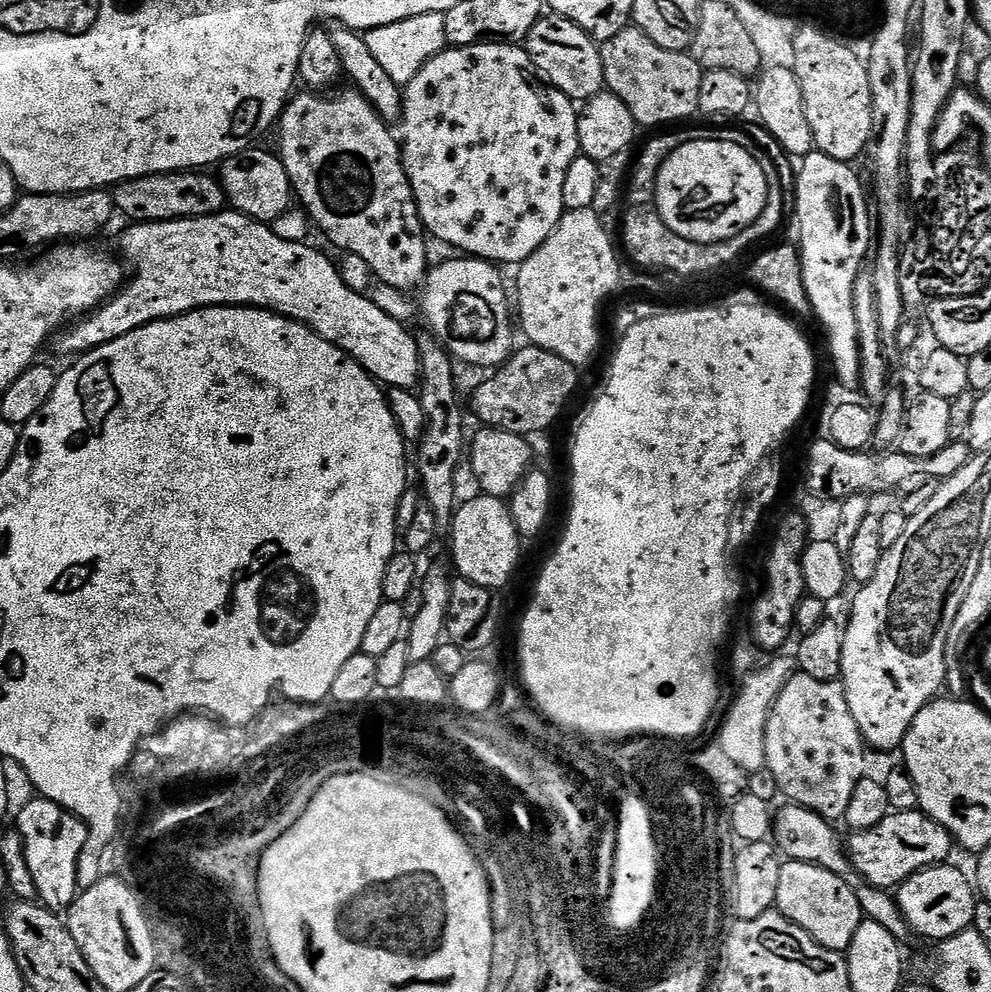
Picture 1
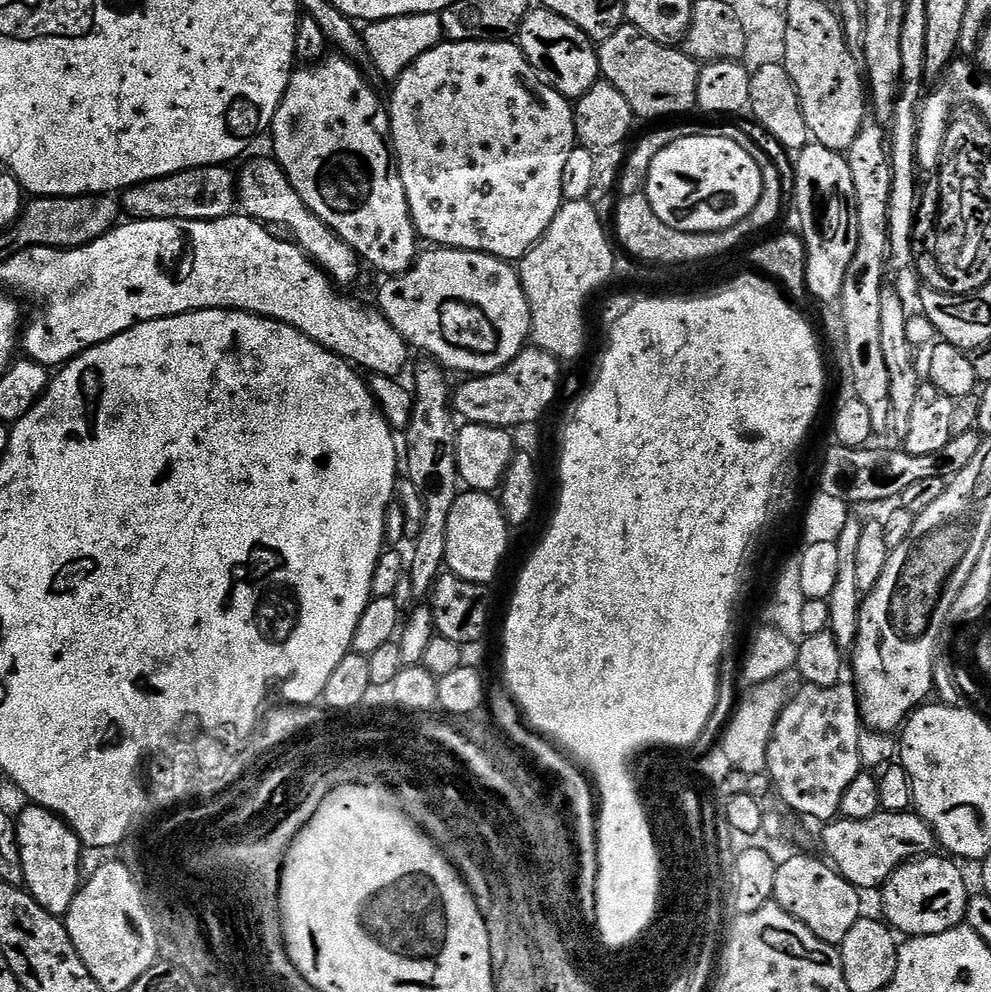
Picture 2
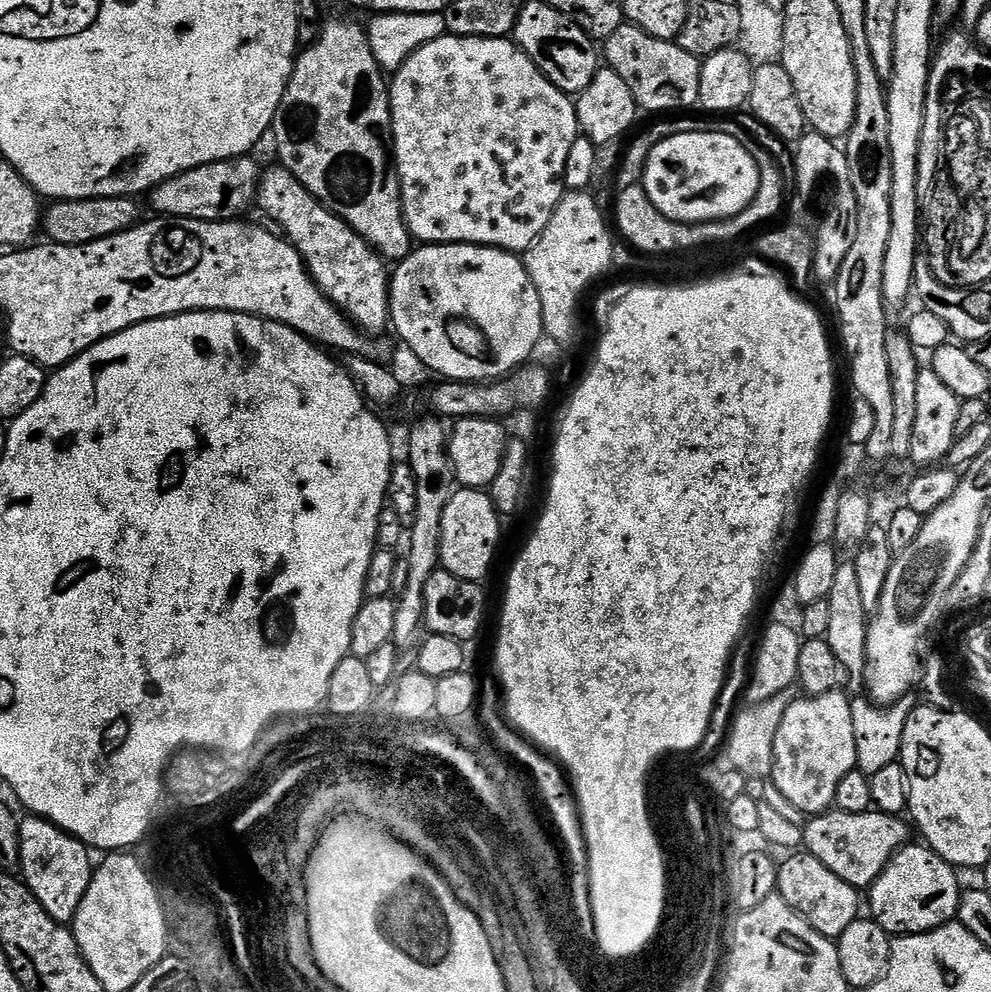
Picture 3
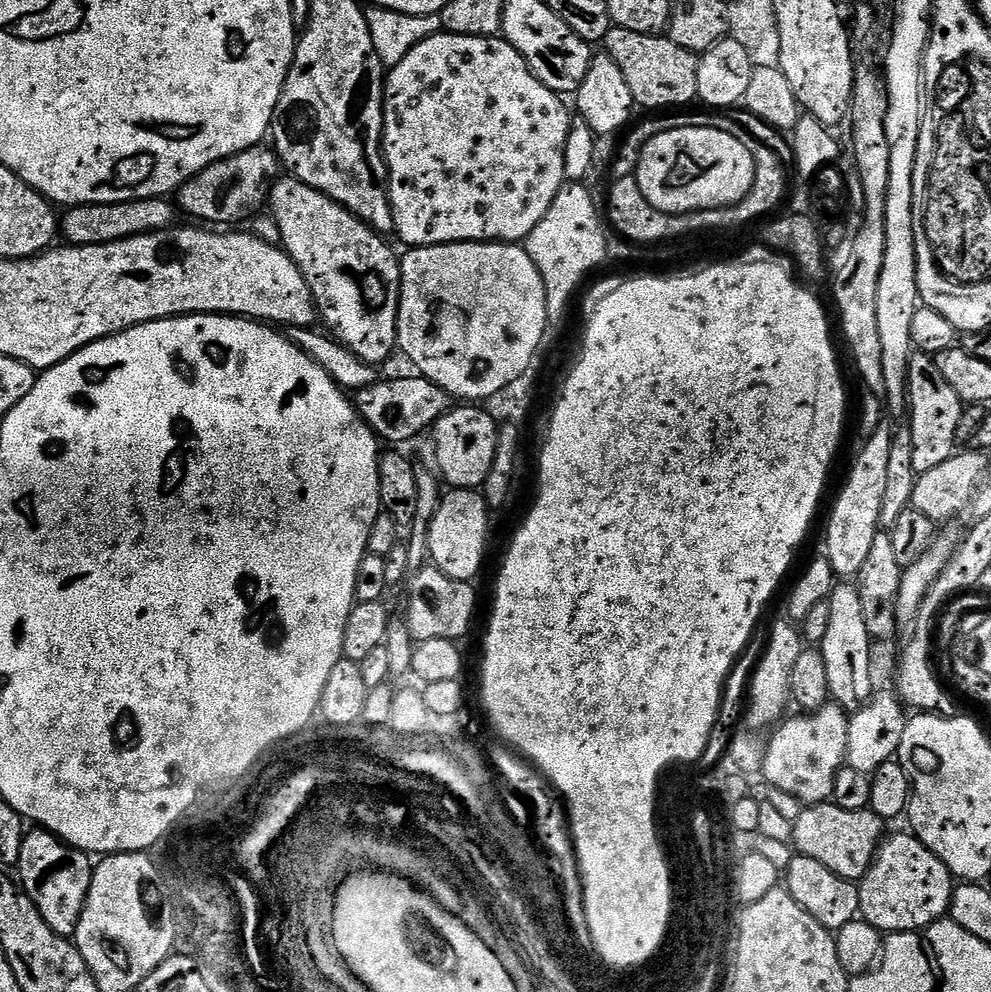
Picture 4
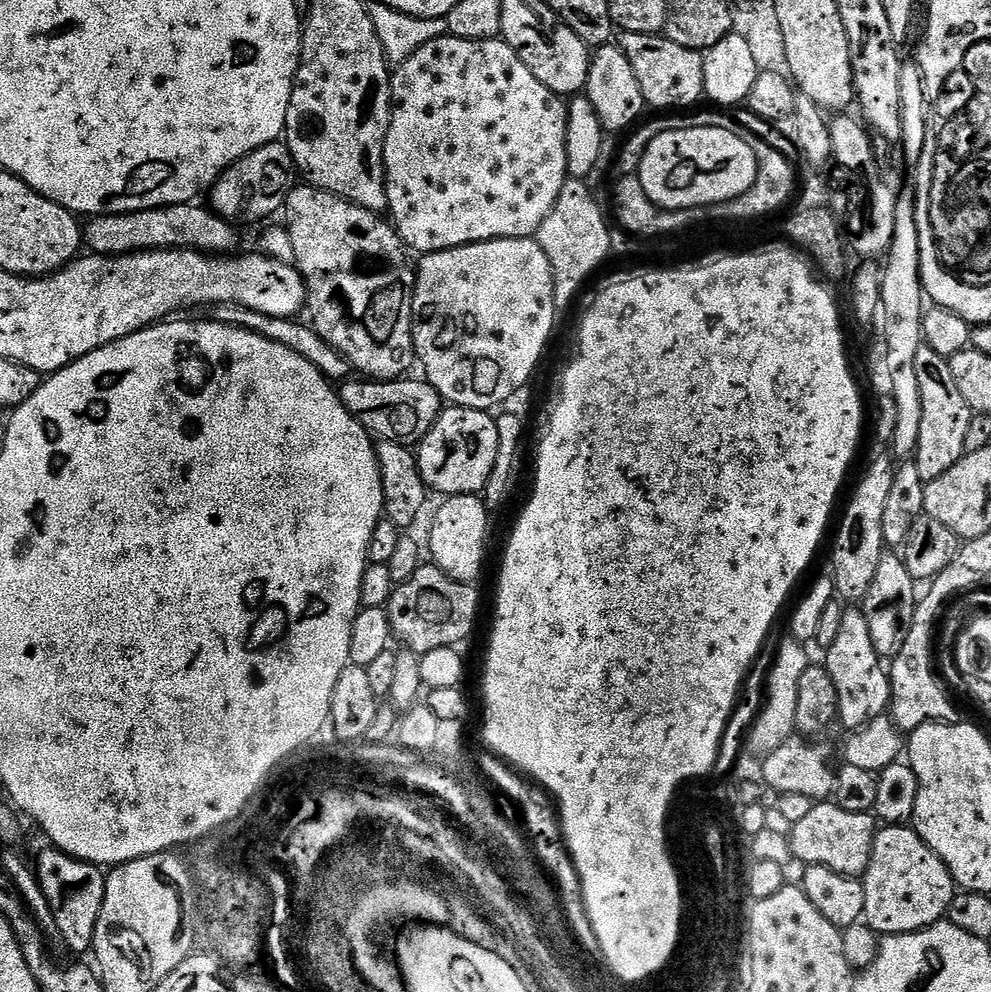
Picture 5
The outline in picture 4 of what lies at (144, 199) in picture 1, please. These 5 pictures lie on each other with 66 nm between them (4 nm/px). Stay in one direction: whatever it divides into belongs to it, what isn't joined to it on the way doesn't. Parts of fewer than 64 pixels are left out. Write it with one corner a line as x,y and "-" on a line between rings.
264,147
248,148
236,156
214,162
186,181
178,190
179,211
208,226
240,226
251,220
263,209
260,208
263,204
265,207
270,185
278,176
278,157
271,147

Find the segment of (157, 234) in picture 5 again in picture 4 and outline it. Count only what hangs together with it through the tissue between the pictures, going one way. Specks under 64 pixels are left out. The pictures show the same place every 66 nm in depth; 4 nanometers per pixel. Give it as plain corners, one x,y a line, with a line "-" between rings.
167,199
135,200
117,204
78,204
67,209
68,212
59,221
58,228
69,245
109,244
125,240
131,236
141,236
147,232
161,232
164,228
177,223
178,212
168,205

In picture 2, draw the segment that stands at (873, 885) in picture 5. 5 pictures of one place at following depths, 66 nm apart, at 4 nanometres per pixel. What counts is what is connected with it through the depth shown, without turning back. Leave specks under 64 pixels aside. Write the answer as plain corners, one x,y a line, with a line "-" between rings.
936,855
921,856
919,860
903,864
882,885
879,895
881,894
880,900
884,903
883,919
901,937
942,934
965,923
970,891
968,892
968,884
964,881
964,872
960,869
963,867
955,859

